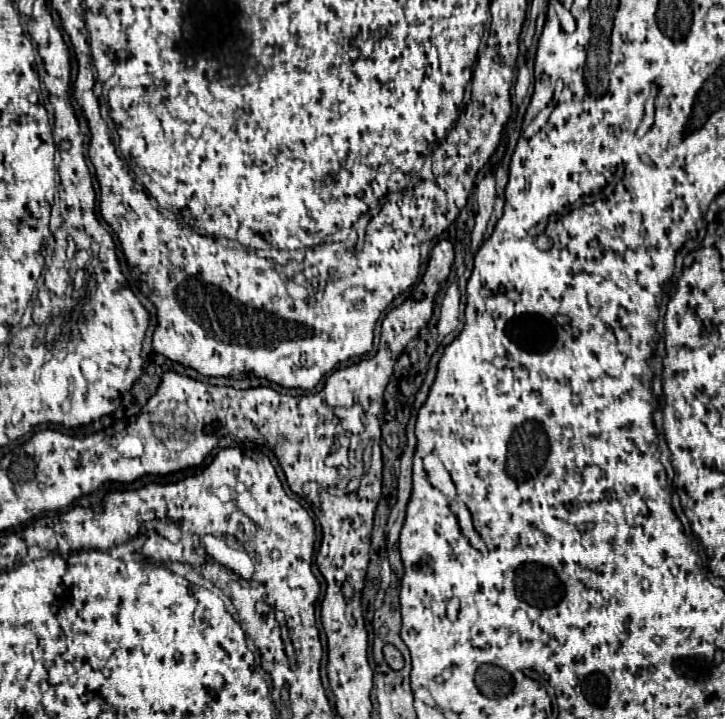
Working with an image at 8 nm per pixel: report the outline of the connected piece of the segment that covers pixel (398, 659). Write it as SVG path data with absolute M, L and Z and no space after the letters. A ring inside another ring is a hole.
M385 644L383 646L383 658L393 670L401 670L403 668L403 656L393 644Z

